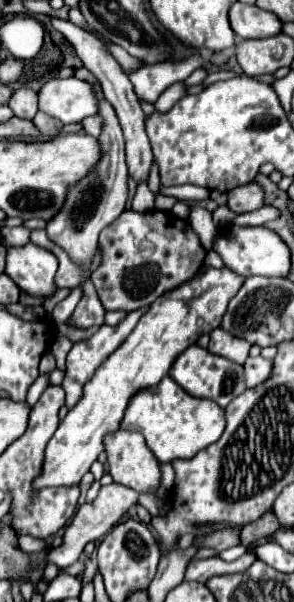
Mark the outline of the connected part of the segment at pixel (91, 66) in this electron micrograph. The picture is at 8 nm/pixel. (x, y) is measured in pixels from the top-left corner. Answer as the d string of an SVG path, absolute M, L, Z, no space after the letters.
M50 17L50 23L52 27L62 33L66 37L66 41L74 47L76 55L82 59L84 67L100 81L102 85L102 91L104 91L104 97L112 103L118 119L120 119L120 125L122 125L122 131L124 131L124 141L126 141L126 163L128 163L128 173L130 177L136 181L136 183L148 183L148 175L150 175L150 169L152 169L152 149L150 149L150 141L146 137L146 131L144 131L144 113L140 109L140 103L138 103L138 97L132 89L132 83L128 79L128 75L124 73L124 69L120 67L120 63L112 57L112 53L106 49L106 45L94 37L92 33L76 27L74 23L66 21L66 19L58 19L58 17Z

